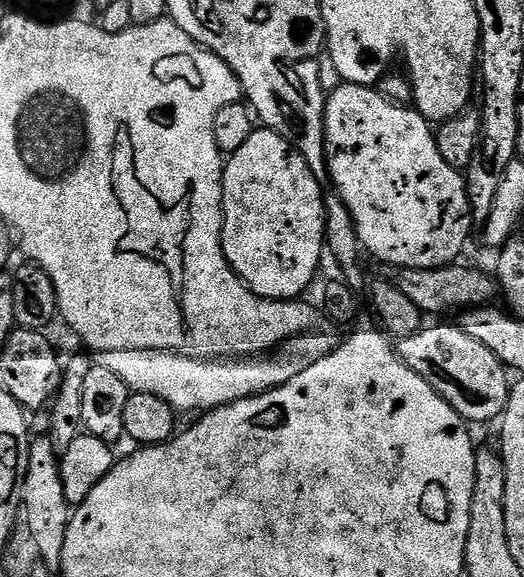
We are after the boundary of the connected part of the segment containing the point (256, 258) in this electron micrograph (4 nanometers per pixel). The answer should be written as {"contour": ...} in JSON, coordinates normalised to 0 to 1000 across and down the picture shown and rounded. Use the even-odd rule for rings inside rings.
{"contour":[[[489,222],[475,236],[475,243],[468,243],[468,250],[460,250],[460,256],[452,256],[452,263],[445,263],[431,276],[426,289],[426,442],[429,451],[445,464],[450,478],[471,494],[492,516],[511,516],[523,523],[552,523],[571,520],[580,515],[578,510],[594,496],[594,487],[601,482],[601,473],[609,468],[609,452],[615,451],[616,440],[620,447],[620,388],[624,386],[624,360],[620,355],[620,334],[609,324],[611,310],[590,291],[590,284],[582,284],[582,277],[574,270],[574,263],[567,263],[555,255],[553,246],[546,246],[529,229],[508,222]]]}

